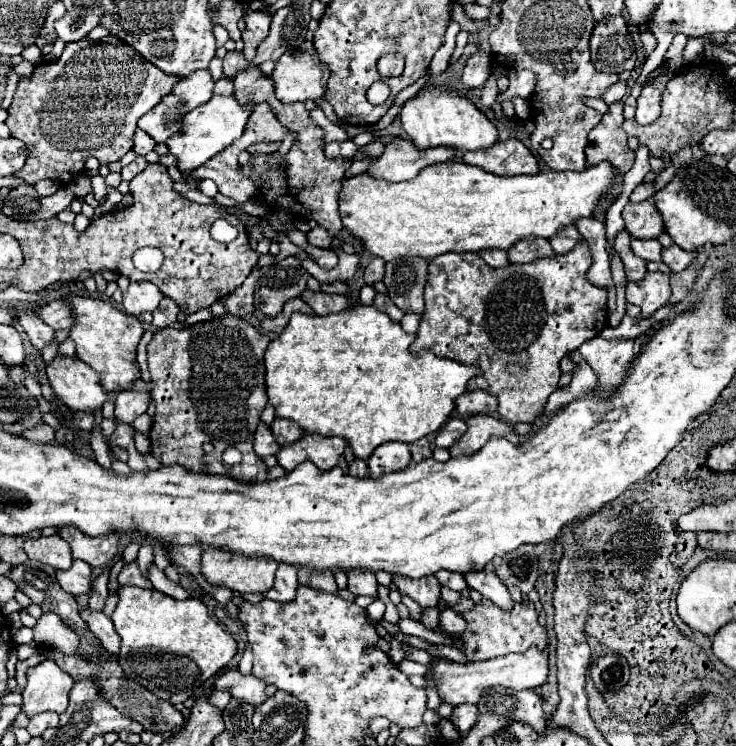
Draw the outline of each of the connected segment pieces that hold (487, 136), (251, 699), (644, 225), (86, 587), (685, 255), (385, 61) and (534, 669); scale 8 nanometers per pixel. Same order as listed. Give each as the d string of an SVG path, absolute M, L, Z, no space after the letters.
M426 85L424 89L420 89L412 99L404 103L400 111L400 121L418 149L446 145L454 147L458 153L466 153L476 149L488 149L498 139L496 125L470 99L450 87Z
M232 665L216 679L216 689L220 691L226 689L232 693L232 697L238 697L254 705L260 705L268 699L264 693L266 683L262 679L256 679L254 675L242 675L238 667L232 667Z
M648 199L642 203L628 203L622 209L622 219L626 223L626 231L636 239L656 239L664 233L662 217Z
M74 561L68 571L56 571L56 579L70 595L86 595L92 589L92 569L84 561Z
M670 245L662 251L662 261L672 269L672 271L682 271L690 265L690 261L696 257L696 251L682 251L678 245Z
M382 55L378 59L378 71L382 77L394 77L404 71L404 55Z
M530 647L526 653L512 653L512 655L504 655L488 661L464 663L464 665L438 659L430 669L430 677L444 703L452 707L462 703L478 703L482 691L488 687L504 685L508 689L536 689L544 685L548 679L548 649L540 651L536 647Z

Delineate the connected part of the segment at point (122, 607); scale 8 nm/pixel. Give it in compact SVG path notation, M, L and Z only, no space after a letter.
M120 587L120 601L112 623L120 635L118 663L126 677L140 683L172 705L184 703L206 679L216 675L236 655L234 637L210 617L206 605L194 597L176 601L156 589Z

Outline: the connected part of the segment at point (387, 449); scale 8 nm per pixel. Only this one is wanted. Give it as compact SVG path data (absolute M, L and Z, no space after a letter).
M384 443L368 459L368 471L372 479L382 477L390 471L400 471L410 465L410 445L406 443Z

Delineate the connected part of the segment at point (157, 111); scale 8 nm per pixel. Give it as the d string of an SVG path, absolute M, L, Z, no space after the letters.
M166 95L154 109L150 109L140 121L138 127L146 131L156 143L164 143L170 135L180 131L180 119L184 111L176 95Z

